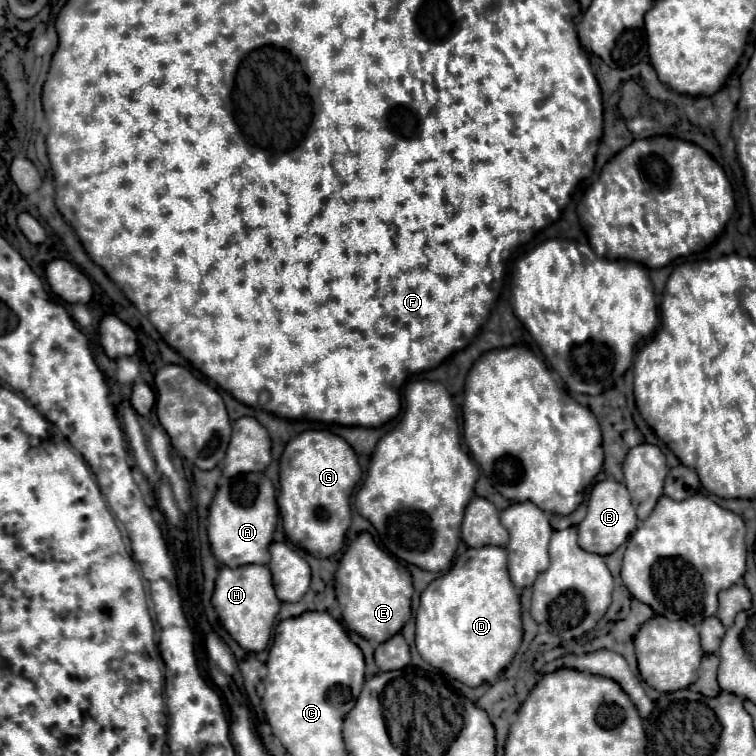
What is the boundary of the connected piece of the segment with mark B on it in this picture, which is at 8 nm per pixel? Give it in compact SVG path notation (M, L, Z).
M615 480L597 482L589 494L587 516L577 526L579 546L585 552L595 552L599 556L607 556L607 554L615 552L631 536L635 526L637 526L637 516L635 516L635 508L631 504L631 498L629 498L625 484L615 482Z

